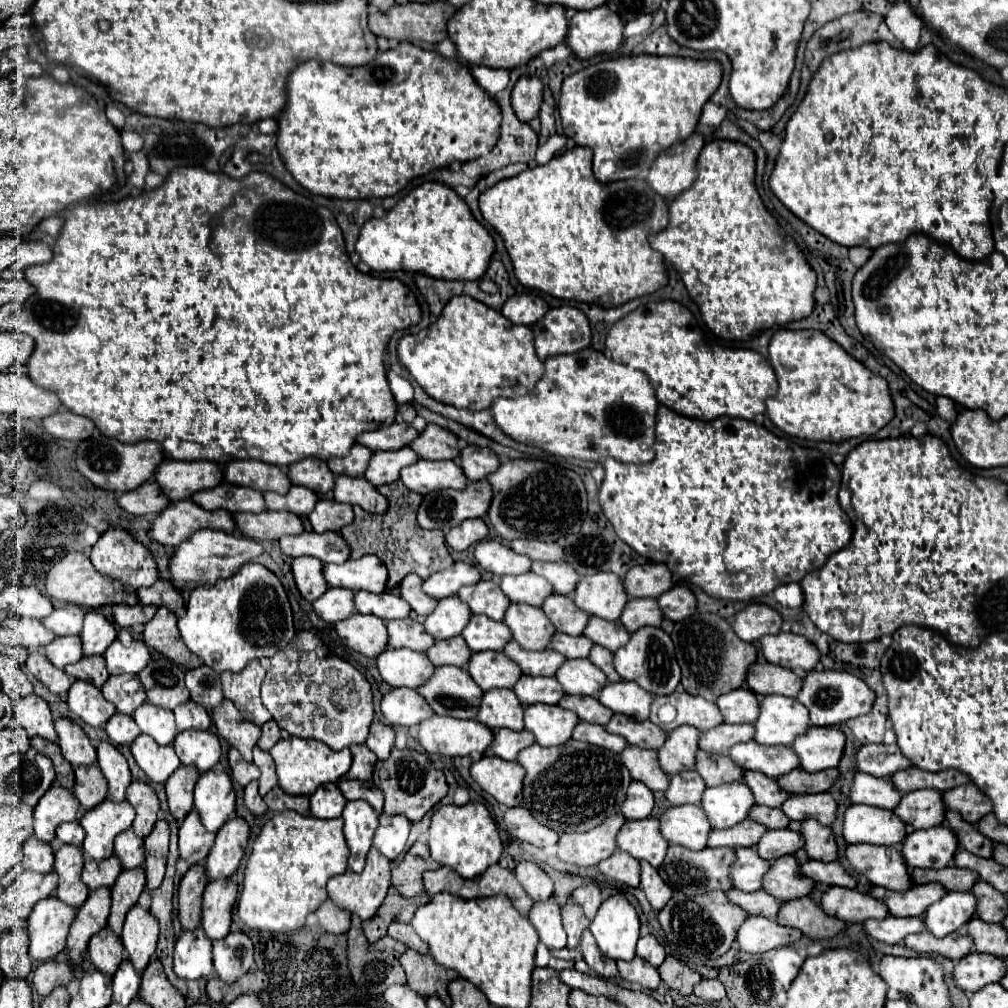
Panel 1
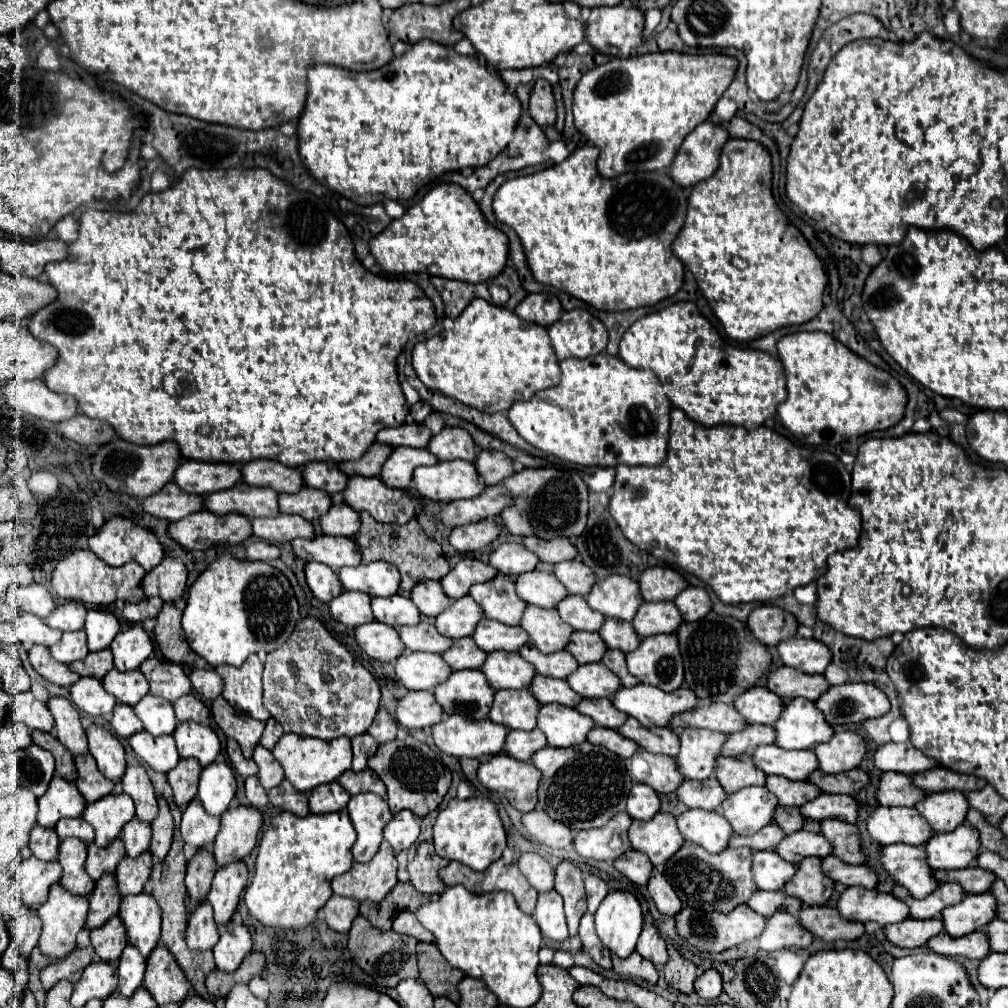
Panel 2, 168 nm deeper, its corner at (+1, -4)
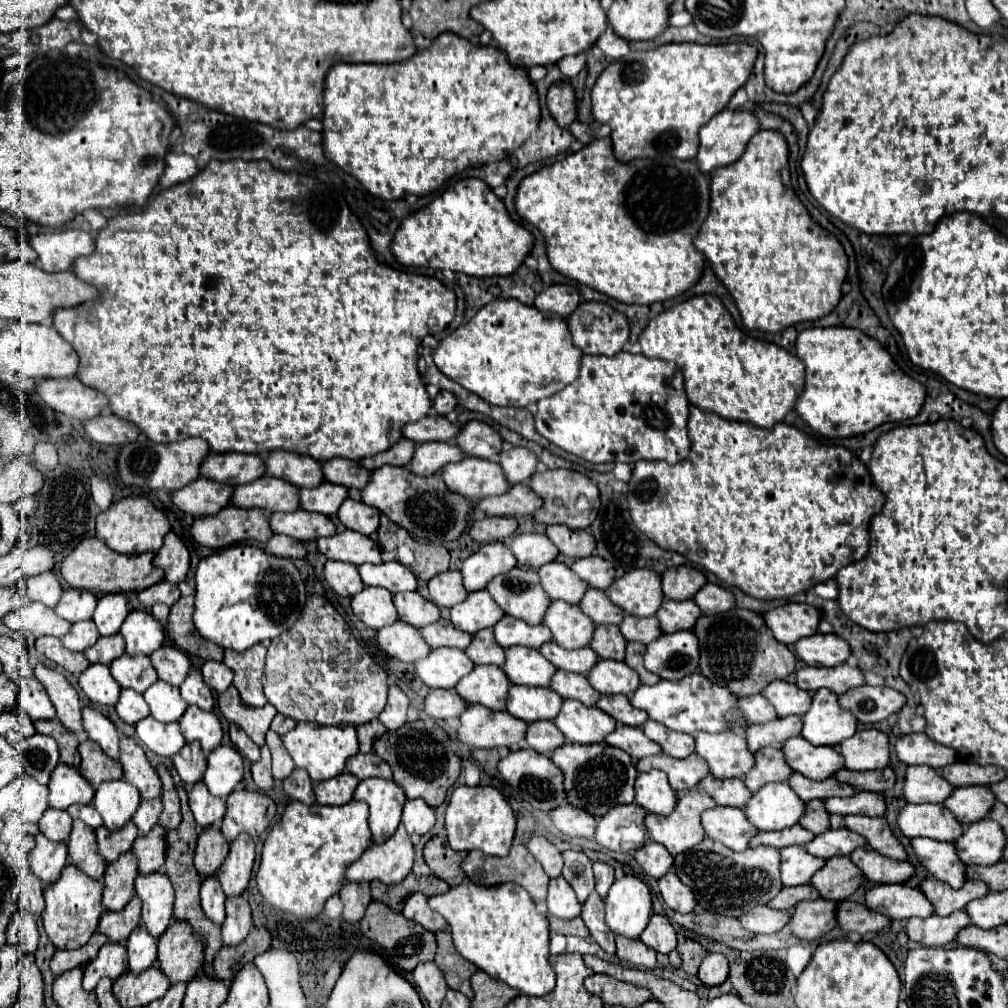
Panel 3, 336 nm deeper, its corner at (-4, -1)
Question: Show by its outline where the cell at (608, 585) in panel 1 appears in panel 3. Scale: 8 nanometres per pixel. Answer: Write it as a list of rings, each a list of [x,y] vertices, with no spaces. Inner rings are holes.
[[[633,569],[631,573],[617,577],[605,593],[617,607],[637,617],[655,615],[663,601],[659,575],[651,573],[649,569]]]

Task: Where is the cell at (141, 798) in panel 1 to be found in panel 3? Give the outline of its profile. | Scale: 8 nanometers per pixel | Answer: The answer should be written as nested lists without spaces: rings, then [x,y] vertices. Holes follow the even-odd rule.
[[[123,737],[121,739],[121,765],[123,765],[123,779],[133,783],[141,799],[157,799],[161,797],[161,781],[157,771],[149,765],[143,749],[133,741]]]

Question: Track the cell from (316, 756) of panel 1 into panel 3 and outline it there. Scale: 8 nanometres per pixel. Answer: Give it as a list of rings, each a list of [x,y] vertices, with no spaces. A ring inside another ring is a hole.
[[[297,723],[297,727],[281,737],[285,749],[289,751],[291,759],[295,761],[295,767],[305,769],[311,777],[311,781],[327,781],[343,773],[345,763],[349,757],[359,753],[355,727],[323,727],[323,725],[307,725]]]

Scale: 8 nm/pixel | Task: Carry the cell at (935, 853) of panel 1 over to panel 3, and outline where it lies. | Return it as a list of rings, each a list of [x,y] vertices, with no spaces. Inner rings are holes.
[[[981,819],[971,823],[963,835],[953,841],[953,845],[965,865],[993,865],[1001,859],[1001,851],[1005,849],[1007,841],[995,821]]]

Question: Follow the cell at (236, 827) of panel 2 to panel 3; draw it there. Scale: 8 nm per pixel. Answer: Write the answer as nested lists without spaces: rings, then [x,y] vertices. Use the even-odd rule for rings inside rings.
[[[235,791],[227,799],[227,813],[221,823],[221,833],[233,841],[239,833],[261,835],[275,817],[275,803],[271,797],[253,791]]]

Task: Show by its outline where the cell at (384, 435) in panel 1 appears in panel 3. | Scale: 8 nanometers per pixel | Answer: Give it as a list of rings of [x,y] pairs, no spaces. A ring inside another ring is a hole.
[[[427,415],[421,421],[409,423],[403,429],[403,437],[415,443],[429,443],[429,441],[453,441],[455,433],[459,431],[457,425],[449,423],[441,415]]]

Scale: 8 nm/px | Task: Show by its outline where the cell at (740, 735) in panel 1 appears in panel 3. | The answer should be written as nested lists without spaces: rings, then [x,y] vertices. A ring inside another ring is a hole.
[[[781,717],[759,725],[747,727],[747,747],[751,751],[763,749],[767,745],[783,745],[783,741],[797,737],[801,729],[801,717]]]

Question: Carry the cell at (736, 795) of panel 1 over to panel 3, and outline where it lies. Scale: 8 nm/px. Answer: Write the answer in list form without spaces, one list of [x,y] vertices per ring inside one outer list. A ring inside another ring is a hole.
[[[767,783],[753,793],[743,811],[759,831],[773,831],[795,825],[805,811],[805,803],[787,783]]]

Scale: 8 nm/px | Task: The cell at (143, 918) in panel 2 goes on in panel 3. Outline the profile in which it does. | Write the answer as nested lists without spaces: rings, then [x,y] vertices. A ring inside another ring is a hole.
[[[161,873],[139,875],[135,879],[135,891],[143,903],[141,925],[151,937],[159,939],[163,931],[173,923],[171,901],[175,899],[175,895],[171,889],[171,881],[167,881],[167,875]]]

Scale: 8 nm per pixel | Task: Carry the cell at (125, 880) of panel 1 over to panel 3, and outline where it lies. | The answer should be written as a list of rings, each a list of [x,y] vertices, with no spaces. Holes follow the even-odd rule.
[[[155,825],[151,833],[139,835],[131,853],[137,857],[139,875],[151,875],[163,867],[165,861],[165,833]]]

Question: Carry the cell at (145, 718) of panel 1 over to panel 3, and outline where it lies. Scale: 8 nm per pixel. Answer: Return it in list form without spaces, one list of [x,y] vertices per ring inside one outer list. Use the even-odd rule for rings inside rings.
[[[157,681],[143,693],[147,705],[151,707],[151,715],[161,723],[173,723],[179,721],[185,713],[187,705],[183,705],[183,699],[179,697],[179,689]]]

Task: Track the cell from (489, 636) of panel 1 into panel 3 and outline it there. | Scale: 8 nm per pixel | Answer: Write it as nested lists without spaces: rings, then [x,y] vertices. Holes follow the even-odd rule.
[[[503,617],[495,627],[495,641],[507,649],[511,645],[523,645],[537,649],[545,641],[551,639],[551,631],[545,625],[527,625],[525,621],[519,621],[515,617]]]

